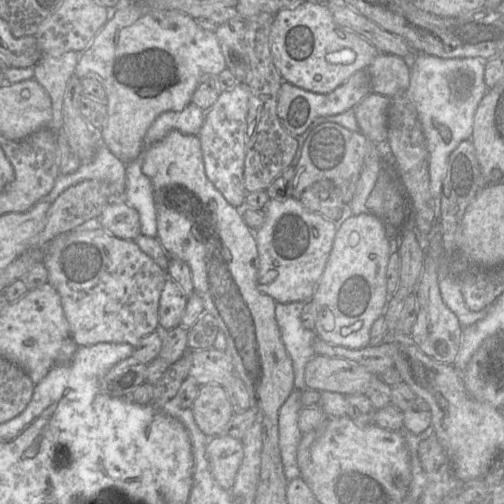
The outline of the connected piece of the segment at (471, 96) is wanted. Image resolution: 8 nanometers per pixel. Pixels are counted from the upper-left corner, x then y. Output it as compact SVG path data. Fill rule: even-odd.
M417 52L415 56L406 96L417 110L425 136L429 153L430 190L433 199L440 199L451 153L462 141L471 140L474 116L480 101L487 91L485 84L486 61L480 57L445 59L421 52ZM456 73L466 73L470 77L469 89L461 95L456 95L450 88L452 76ZM440 125L450 130L451 139L449 142L445 142L437 130Z

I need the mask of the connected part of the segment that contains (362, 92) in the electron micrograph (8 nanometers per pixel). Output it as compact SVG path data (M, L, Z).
M368 69L355 72L349 79L329 93L315 93L283 81L278 93L277 115L283 128L293 137L302 135L318 117L346 112L372 92Z

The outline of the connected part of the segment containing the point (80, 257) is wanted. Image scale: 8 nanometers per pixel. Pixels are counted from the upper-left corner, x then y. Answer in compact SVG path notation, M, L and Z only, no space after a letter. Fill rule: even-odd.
M96 219L86 221L82 225L55 237L46 247L43 264L48 271L48 283L57 290L61 297L64 314L70 328L70 337L78 347L91 346L101 342L126 343L135 347L143 337L159 329L159 301L165 282L169 278L168 272L160 268L133 240L120 239L110 234L98 226Z

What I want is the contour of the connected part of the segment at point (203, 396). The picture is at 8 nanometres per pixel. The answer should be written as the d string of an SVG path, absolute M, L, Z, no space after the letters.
M216 384L200 386L191 410L197 426L208 438L224 435L235 413L225 390Z

